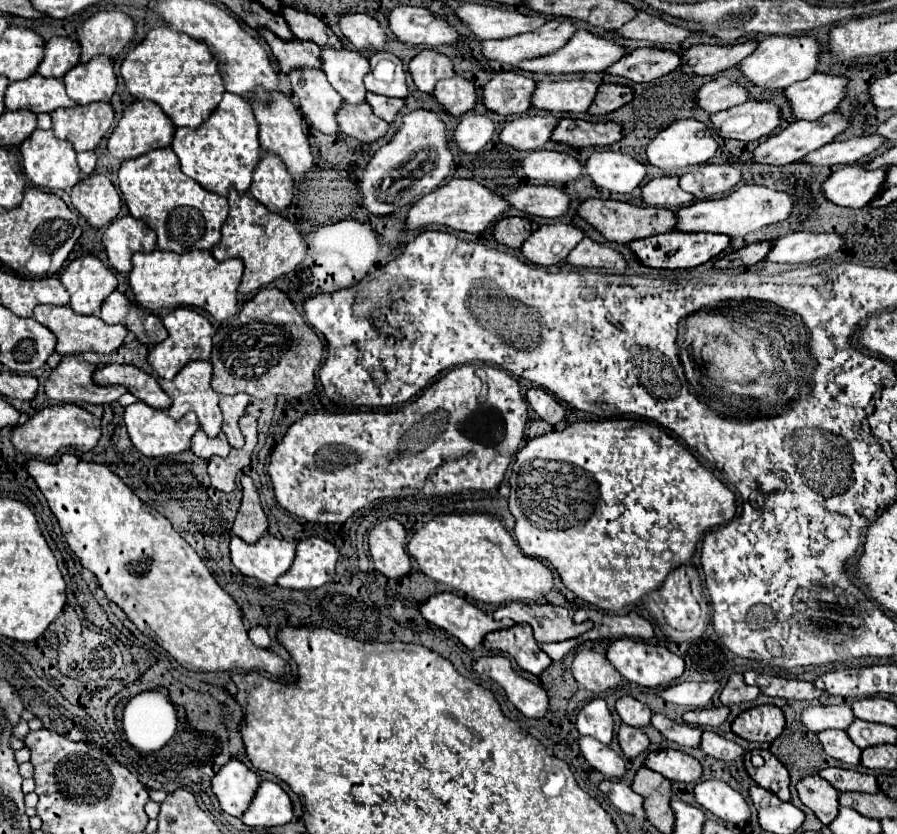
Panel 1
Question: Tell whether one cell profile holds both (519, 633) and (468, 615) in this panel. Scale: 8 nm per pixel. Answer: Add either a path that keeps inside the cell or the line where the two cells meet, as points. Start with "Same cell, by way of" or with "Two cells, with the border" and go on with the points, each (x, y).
Two cells, with the border (482, 646), (486, 634), (489, 634), (490, 632), (495, 632), (496, 630), (503, 630), (512, 627), (515, 623)

